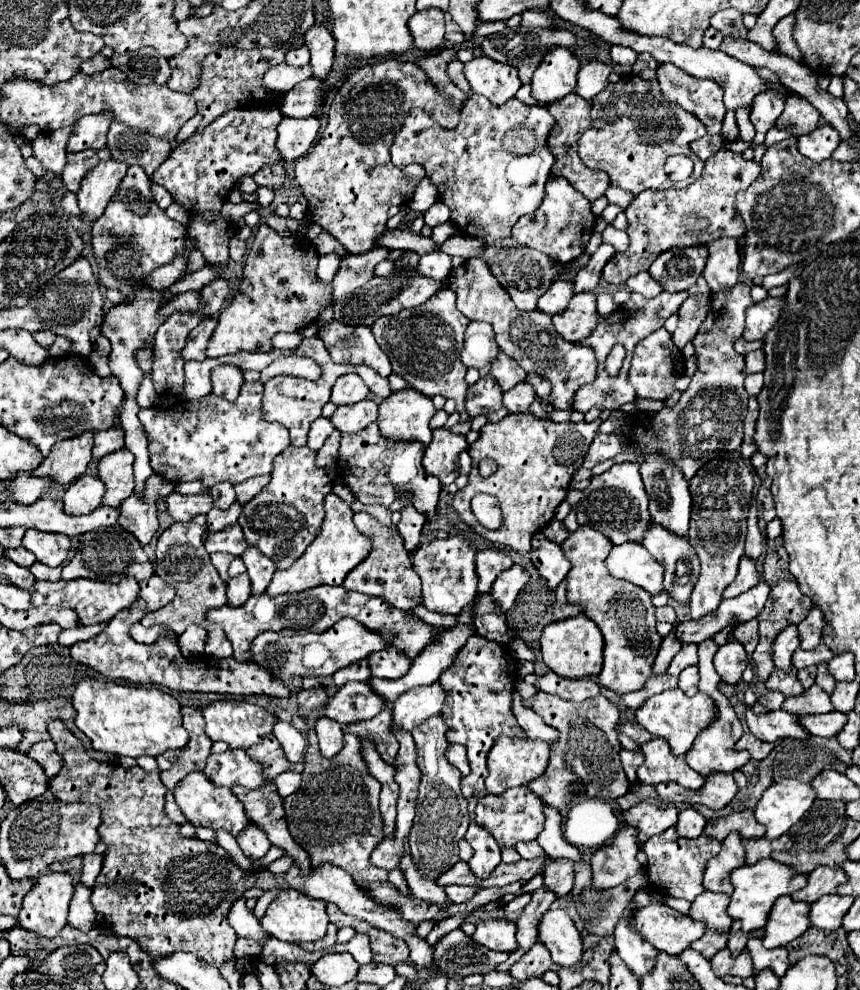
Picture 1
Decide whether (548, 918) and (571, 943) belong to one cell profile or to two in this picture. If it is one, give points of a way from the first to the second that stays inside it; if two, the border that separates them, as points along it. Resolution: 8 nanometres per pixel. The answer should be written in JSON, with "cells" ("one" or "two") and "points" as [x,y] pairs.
{"cells":"one","points":[[565,940]]}

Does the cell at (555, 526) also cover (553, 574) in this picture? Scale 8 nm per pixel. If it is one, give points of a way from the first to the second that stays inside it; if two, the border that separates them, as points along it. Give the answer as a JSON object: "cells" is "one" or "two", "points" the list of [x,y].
{"cells":"two","points":[[542,531],[542,535],[545,535],[546,539],[551,539],[551,542],[554,542],[555,544],[561,546]]}

